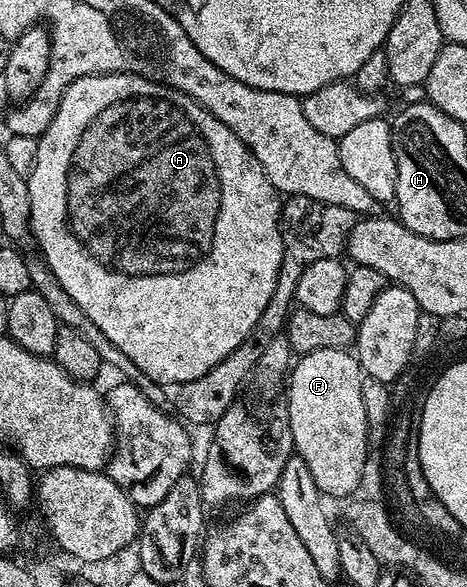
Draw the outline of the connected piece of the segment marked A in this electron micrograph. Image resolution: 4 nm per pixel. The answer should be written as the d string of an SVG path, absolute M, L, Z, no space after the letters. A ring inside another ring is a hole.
M102 73L77 79L65 91L65 95L53 115L53 123L49 123L49 127L43 132L42 137L38 138L38 142L35 166L31 168L30 173L26 174L29 187L31 237L39 244L39 249L43 252L40 253L42 260L47 262L53 275L57 275L57 283L61 283L61 287L65 287L65 291L69 291L73 303L77 303L77 307L81 307L81 311L85 311L85 315L89 315L89 319L99 328L101 335L105 335L105 339L109 339L109 343L113 343L113 347L117 347L117 351L124 353L128 362L132 366L135 364L134 368L138 372L144 373L150 381L155 381L164 387L178 387L184 385L189 379L197 379L201 375L205 375L205 371L217 367L217 363L221 363L221 359L225 359L225 355L229 355L229 351L241 347L241 339L245 339L245 335L249 335L249 331L253 331L253 323L257 323L257 319L261 319L261 311L265 311L265 307L273 295L273 287L277 287L277 275L283 258L281 197L269 183L261 163L257 163L257 159L251 154L249 147L245 147L245 143L241 143L241 139L237 139L237 135L233 131L229 131L229 127L225 127L225 123L221 123L221 119L217 119L209 111L205 111L205 107L198 105L189 95L176 89L170 89L168 85L159 85L155 81L132 73Z

